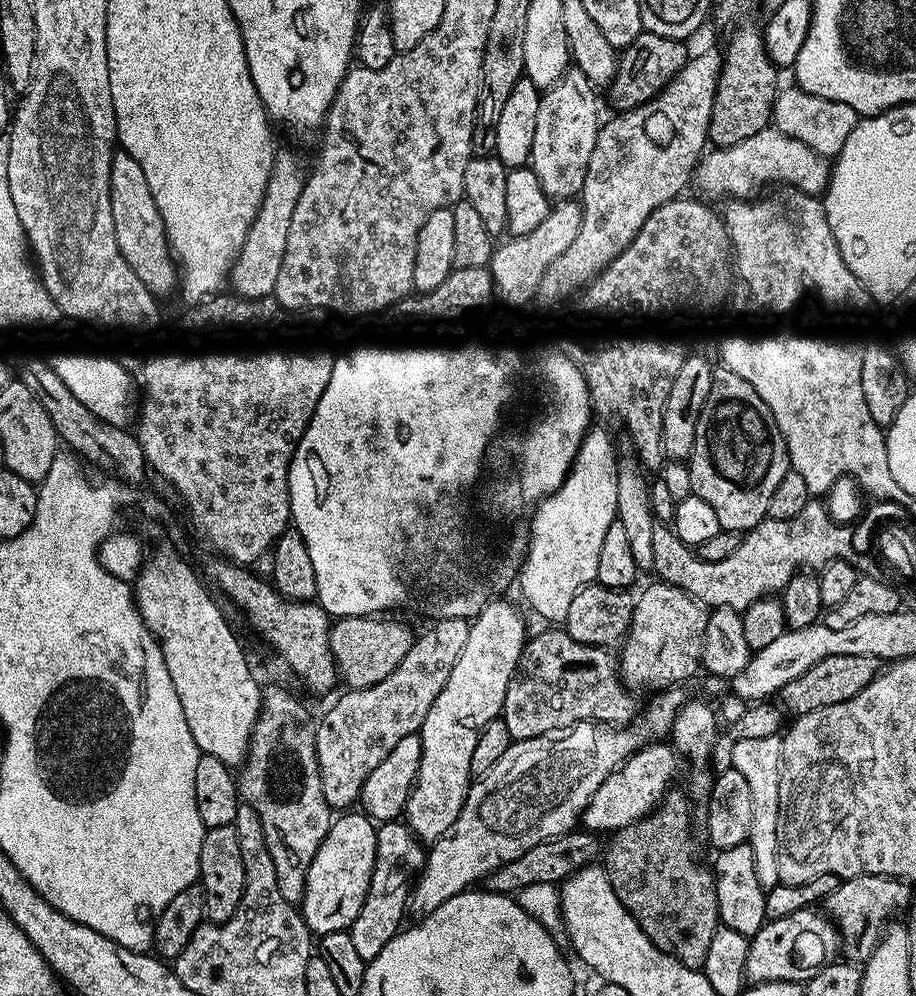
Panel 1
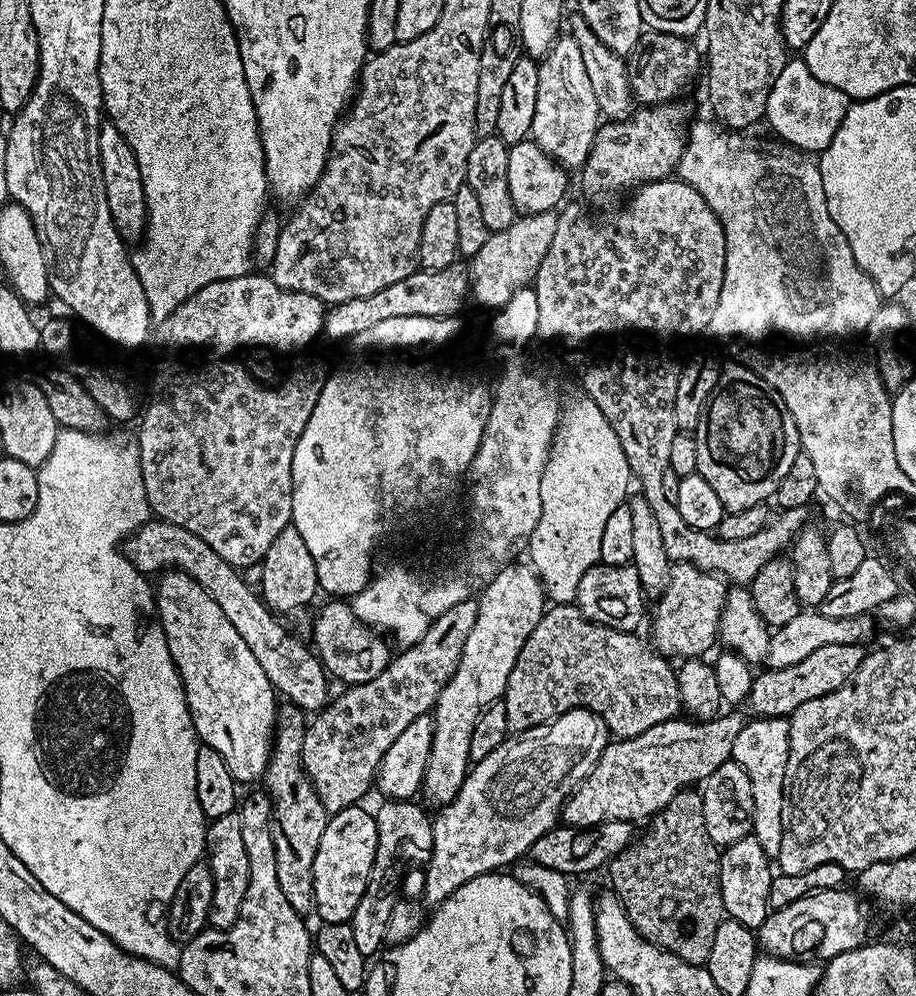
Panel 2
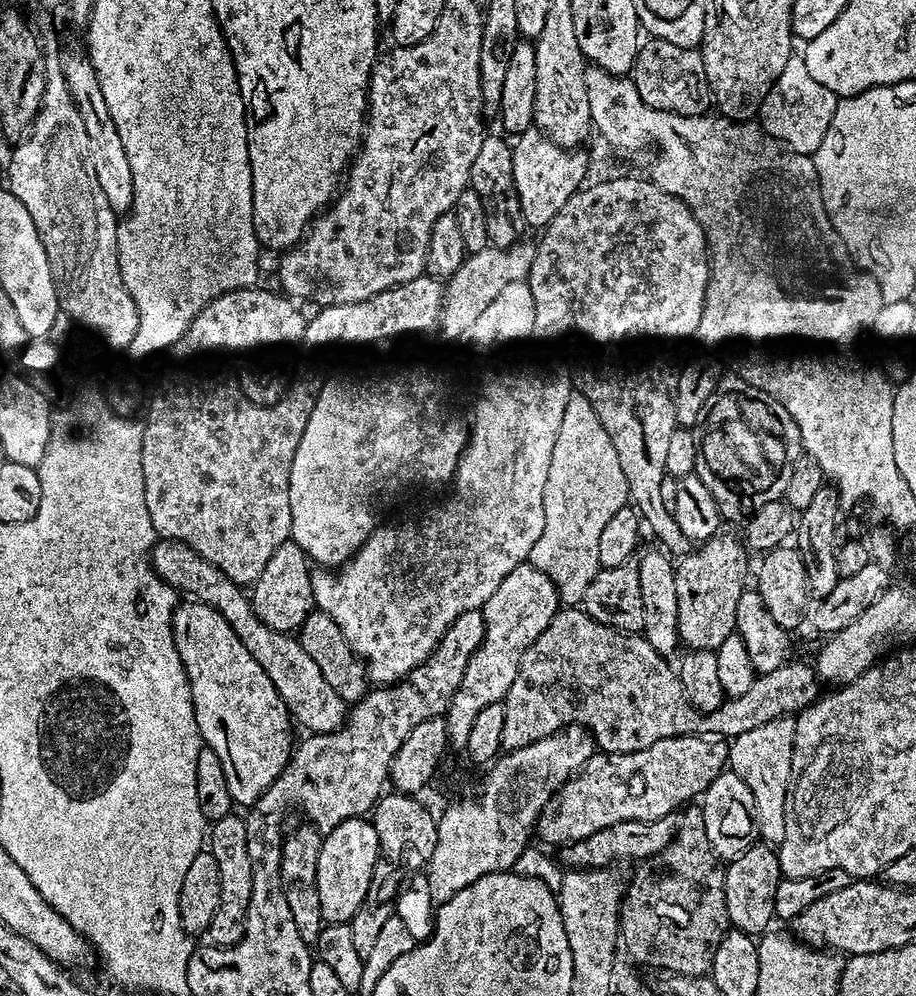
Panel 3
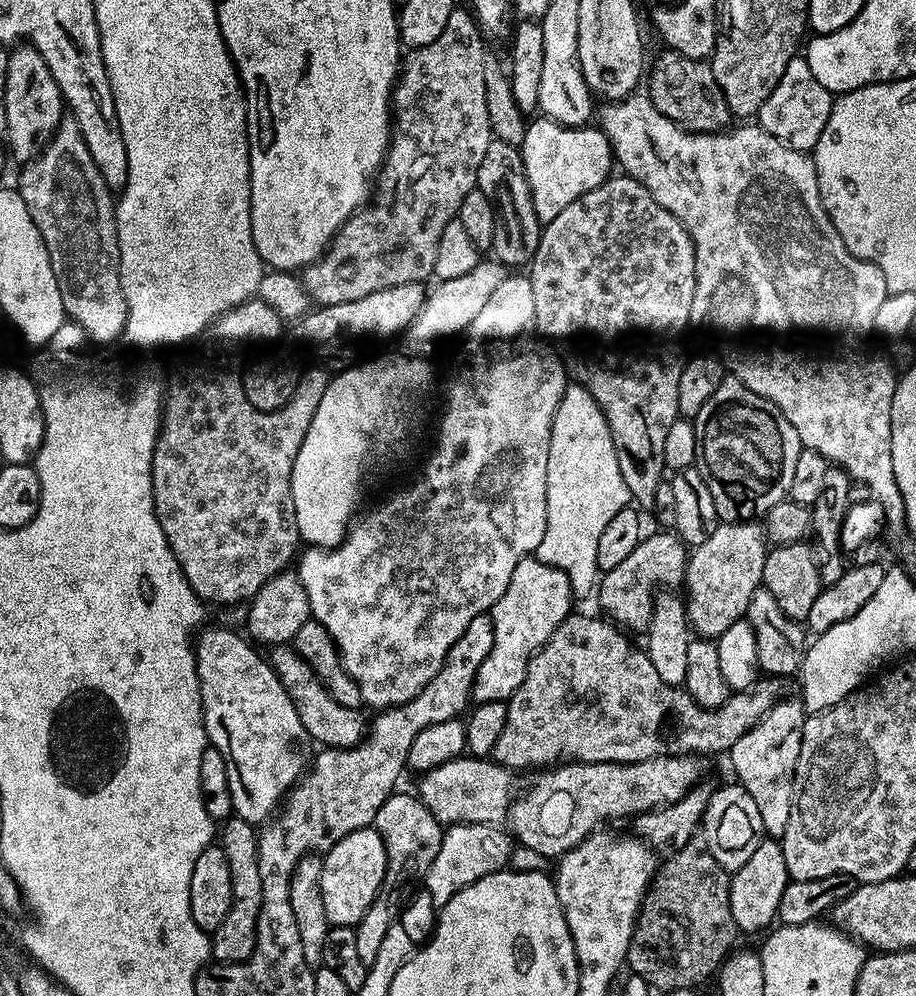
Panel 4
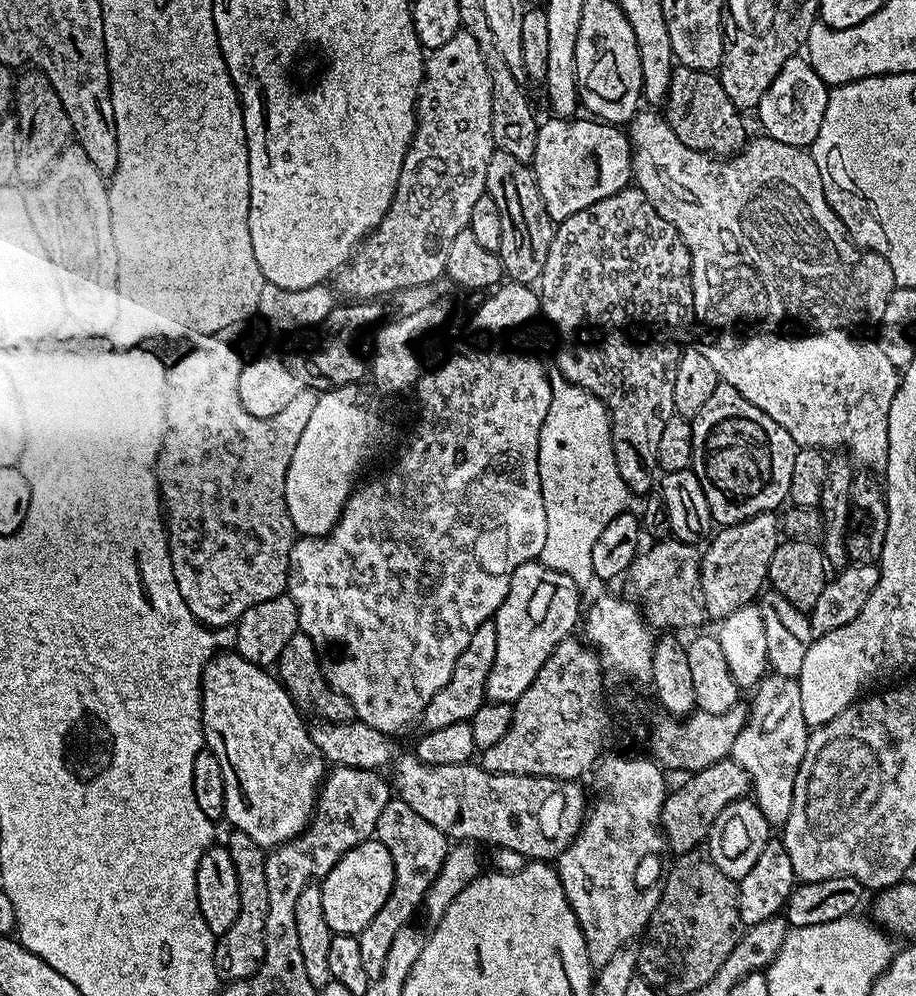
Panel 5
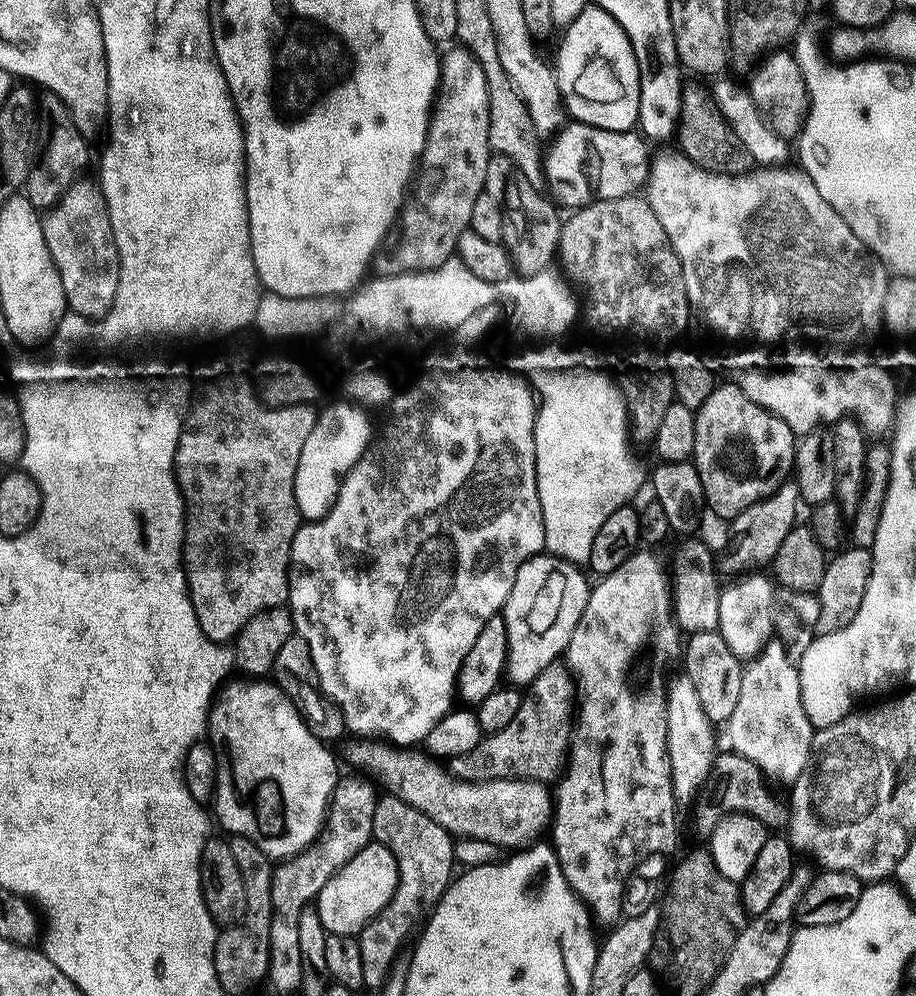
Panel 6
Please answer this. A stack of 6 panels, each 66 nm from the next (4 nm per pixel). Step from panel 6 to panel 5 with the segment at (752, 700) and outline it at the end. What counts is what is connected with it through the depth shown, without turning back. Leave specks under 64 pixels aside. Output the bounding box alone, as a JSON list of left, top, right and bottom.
[731,691,810,834]

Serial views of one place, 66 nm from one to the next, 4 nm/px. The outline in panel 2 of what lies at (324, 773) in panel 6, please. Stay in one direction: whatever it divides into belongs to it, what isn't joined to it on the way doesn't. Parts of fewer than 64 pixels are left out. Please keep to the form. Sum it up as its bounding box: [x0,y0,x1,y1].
[154,570,278,785]

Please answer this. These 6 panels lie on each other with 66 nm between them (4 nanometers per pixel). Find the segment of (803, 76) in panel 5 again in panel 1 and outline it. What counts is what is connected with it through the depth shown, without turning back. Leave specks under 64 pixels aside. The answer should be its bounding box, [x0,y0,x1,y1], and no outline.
[771,86,858,158]

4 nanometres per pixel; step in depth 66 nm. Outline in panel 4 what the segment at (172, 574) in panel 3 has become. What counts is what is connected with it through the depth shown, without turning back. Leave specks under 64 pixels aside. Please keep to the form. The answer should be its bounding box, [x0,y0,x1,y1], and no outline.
[269,646,367,748]

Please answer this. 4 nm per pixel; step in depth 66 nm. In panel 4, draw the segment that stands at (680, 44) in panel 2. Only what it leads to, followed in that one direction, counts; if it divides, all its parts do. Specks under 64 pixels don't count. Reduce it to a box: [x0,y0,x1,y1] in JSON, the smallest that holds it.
[646,50,733,132]

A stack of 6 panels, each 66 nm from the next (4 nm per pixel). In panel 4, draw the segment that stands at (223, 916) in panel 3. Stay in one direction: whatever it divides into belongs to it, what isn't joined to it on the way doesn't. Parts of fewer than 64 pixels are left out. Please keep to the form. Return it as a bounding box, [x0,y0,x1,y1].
[210,818,262,964]

